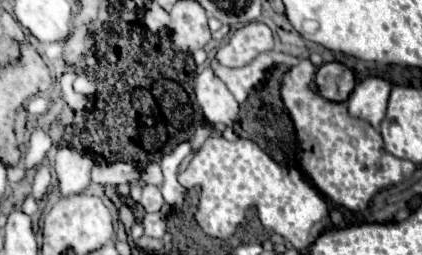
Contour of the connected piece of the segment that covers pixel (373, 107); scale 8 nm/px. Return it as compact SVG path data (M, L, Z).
M375 76L365 78L355 86L355 90L347 100L349 112L379 128L381 120L385 118L389 92L391 92L391 84L387 80L375 78Z

